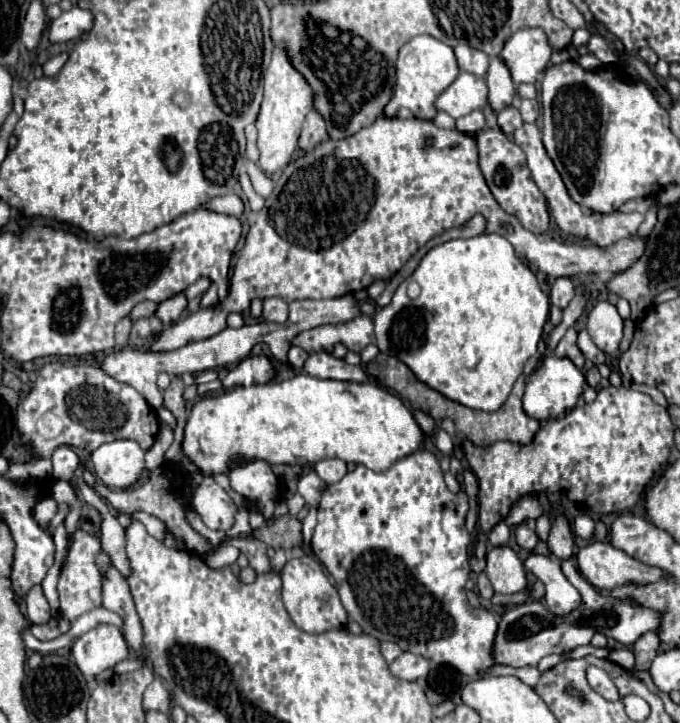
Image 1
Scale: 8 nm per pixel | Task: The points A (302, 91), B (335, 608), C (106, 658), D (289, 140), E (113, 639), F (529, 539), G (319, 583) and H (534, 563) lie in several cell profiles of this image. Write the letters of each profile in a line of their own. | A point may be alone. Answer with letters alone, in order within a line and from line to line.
A D
B G
C E
F
H

